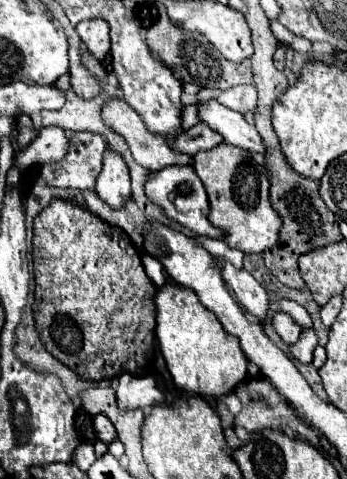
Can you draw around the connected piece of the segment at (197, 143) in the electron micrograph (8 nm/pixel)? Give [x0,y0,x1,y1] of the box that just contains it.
[173,123,223,155]

